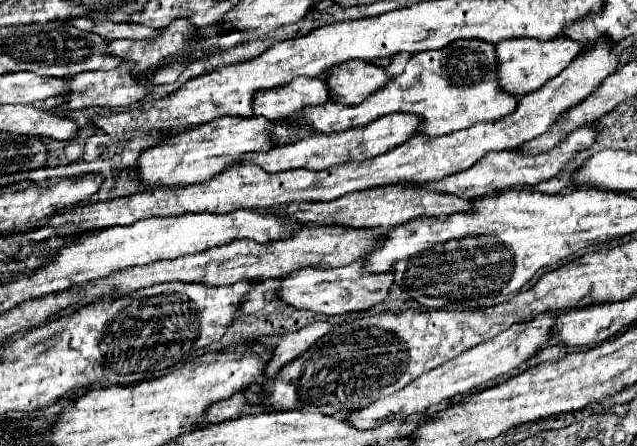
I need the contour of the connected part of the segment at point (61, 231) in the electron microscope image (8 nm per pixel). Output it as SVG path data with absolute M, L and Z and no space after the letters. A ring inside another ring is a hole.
M599 39L599 43L593 43L589 51L581 53L567 71L561 71L551 83L545 83L543 89L525 95L517 109L507 115L505 119L491 121L491 123L477 123L463 131L455 131L451 135L443 137L429 137L429 135L413 135L403 145L391 149L385 155L367 159L367 161L349 161L337 167L329 167L323 171L309 171L309 169L291 169L281 173L267 173L261 167L255 167L253 163L239 163L231 169L225 169L223 173L215 175L213 179L205 183L185 185L179 189L161 187L153 193L137 193L129 197L119 197L111 201L99 201L89 203L83 207L71 207L63 213L57 213L49 217L43 225L31 229L25 235L25 241L47 241L51 237L67 237L75 233L87 233L97 229L107 229L115 225L131 225L139 219L147 217L169 217L169 215L183 215L183 213L229 213L235 209L255 209L255 207L277 207L279 203L289 201L333 201L339 199L351 191L371 189L379 185L417 185L425 181L439 181L447 175L465 171L473 163L477 163L483 155L491 151L509 151L525 141L543 135L551 123L563 111L569 111L571 105L577 105L581 99L589 97L601 81L611 75L617 69L619 55L613 53L611 41Z

